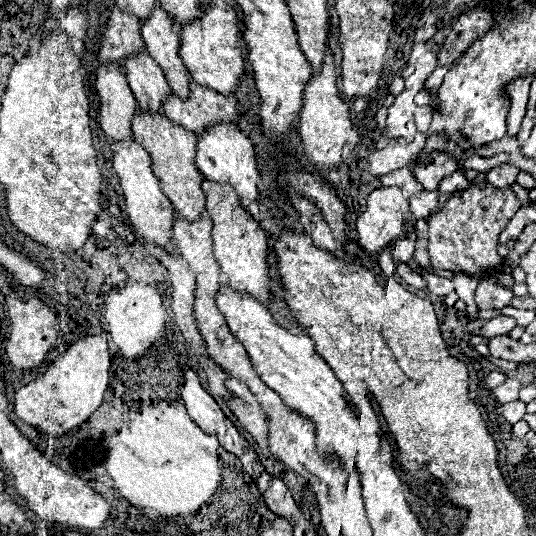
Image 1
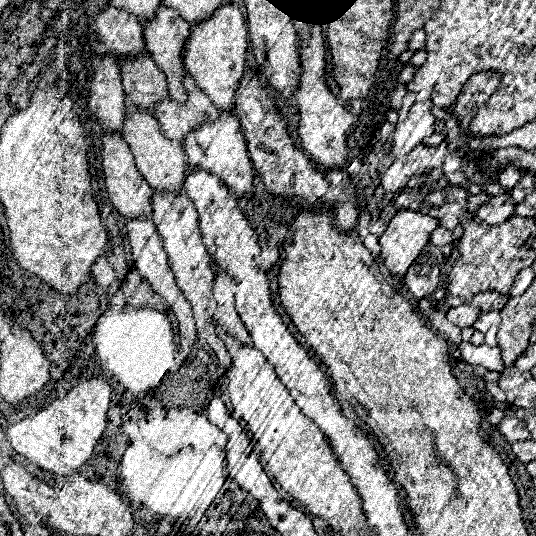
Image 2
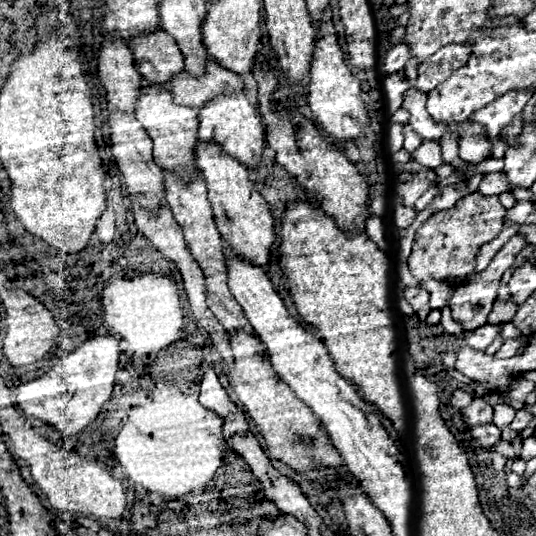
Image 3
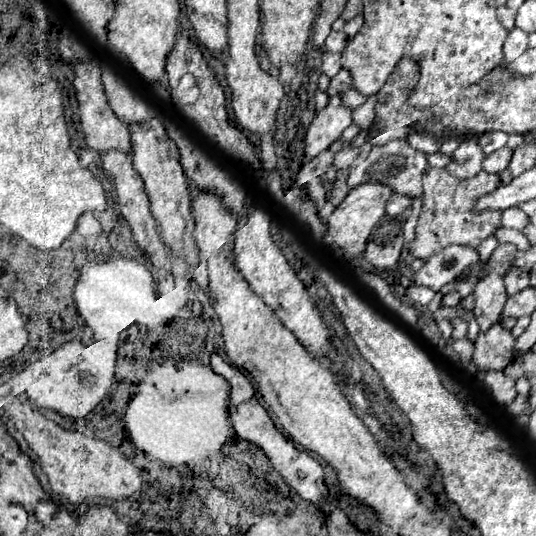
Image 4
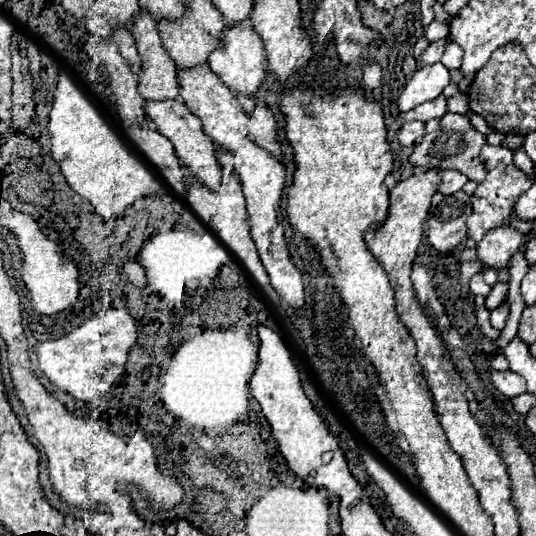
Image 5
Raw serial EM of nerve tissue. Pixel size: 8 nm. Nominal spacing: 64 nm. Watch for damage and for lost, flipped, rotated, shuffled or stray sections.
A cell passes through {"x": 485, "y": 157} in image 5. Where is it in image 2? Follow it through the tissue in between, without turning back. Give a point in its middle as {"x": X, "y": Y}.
{"x": 490, "y": 258}

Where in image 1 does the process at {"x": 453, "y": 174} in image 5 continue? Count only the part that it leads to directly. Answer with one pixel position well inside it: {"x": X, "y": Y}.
{"x": 425, "y": 203}

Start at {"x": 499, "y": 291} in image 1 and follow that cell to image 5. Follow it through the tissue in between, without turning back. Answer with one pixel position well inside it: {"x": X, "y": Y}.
{"x": 533, "y": 320}

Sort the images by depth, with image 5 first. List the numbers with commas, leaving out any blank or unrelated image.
5, 4, 2, 3, 1

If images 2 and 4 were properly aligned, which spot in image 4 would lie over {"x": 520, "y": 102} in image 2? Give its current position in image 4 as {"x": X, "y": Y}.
{"x": 450, "y": 79}

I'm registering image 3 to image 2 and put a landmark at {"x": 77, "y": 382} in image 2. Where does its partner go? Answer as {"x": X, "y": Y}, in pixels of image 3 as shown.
{"x": 80, "y": 347}

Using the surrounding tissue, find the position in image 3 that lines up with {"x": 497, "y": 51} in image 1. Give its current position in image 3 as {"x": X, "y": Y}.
{"x": 483, "y": 77}

